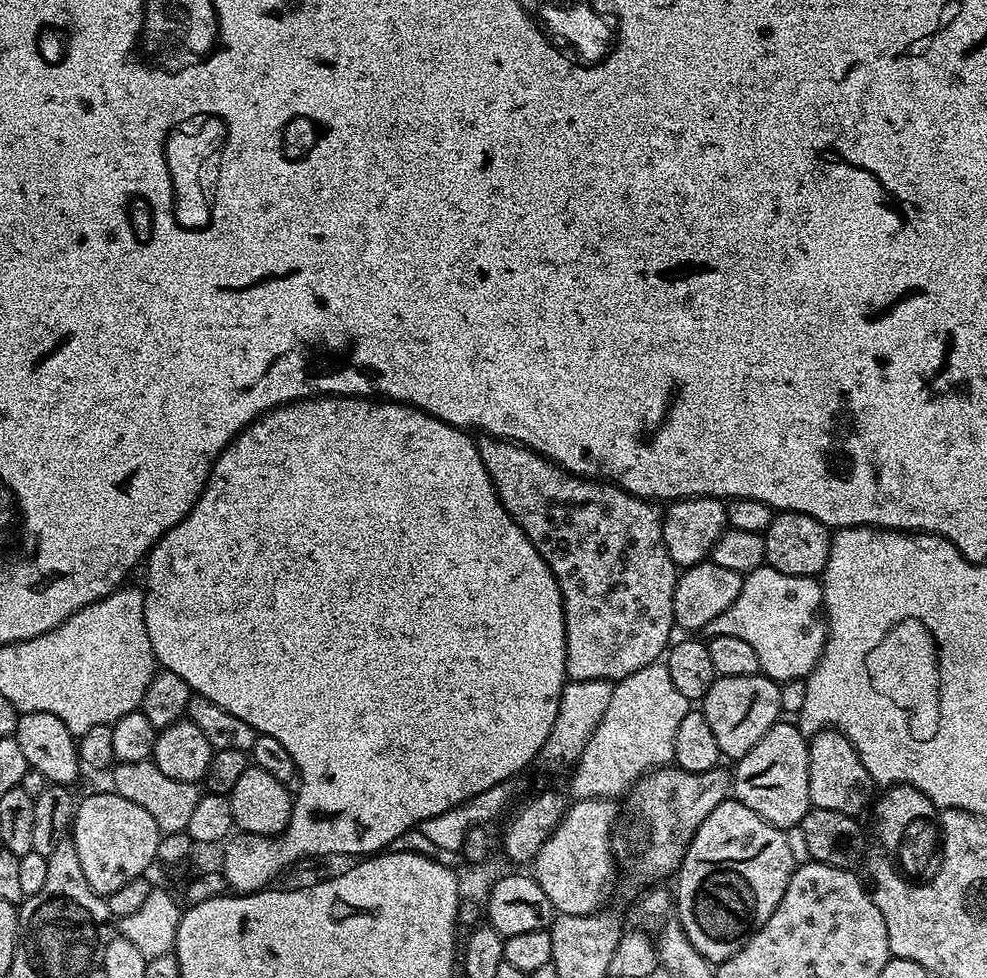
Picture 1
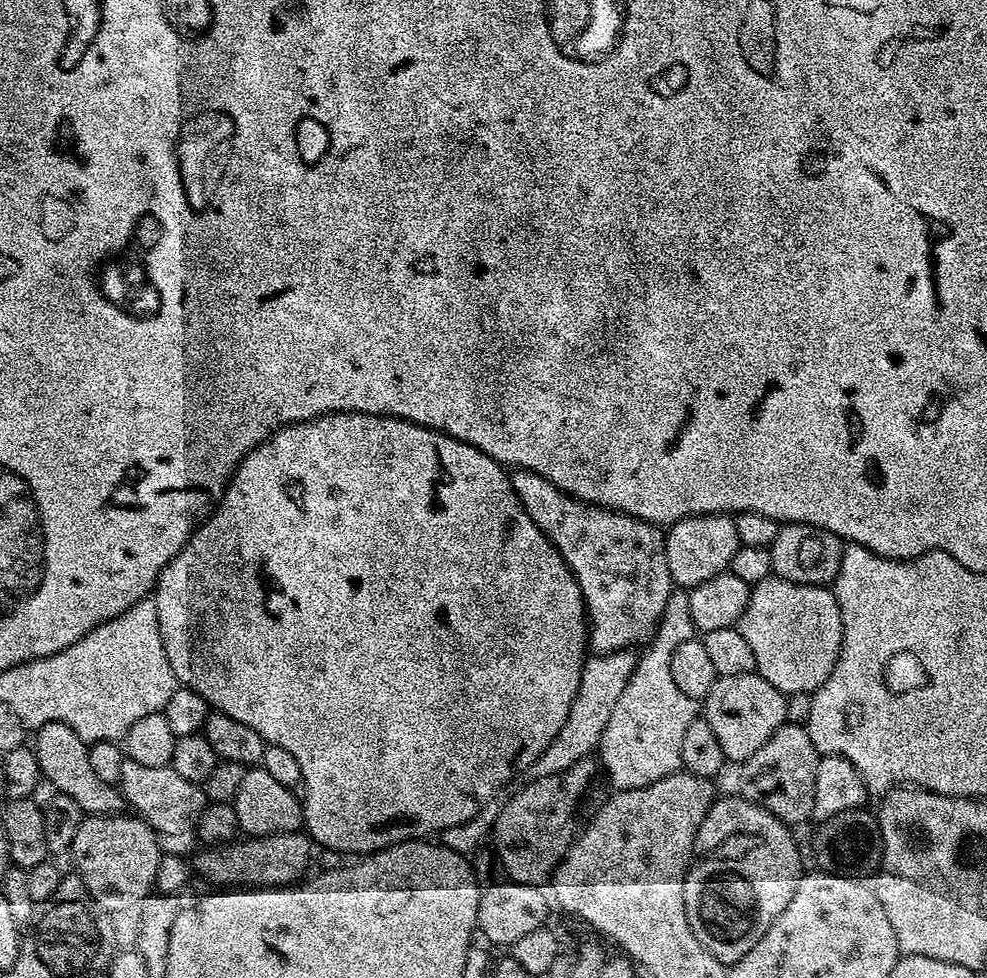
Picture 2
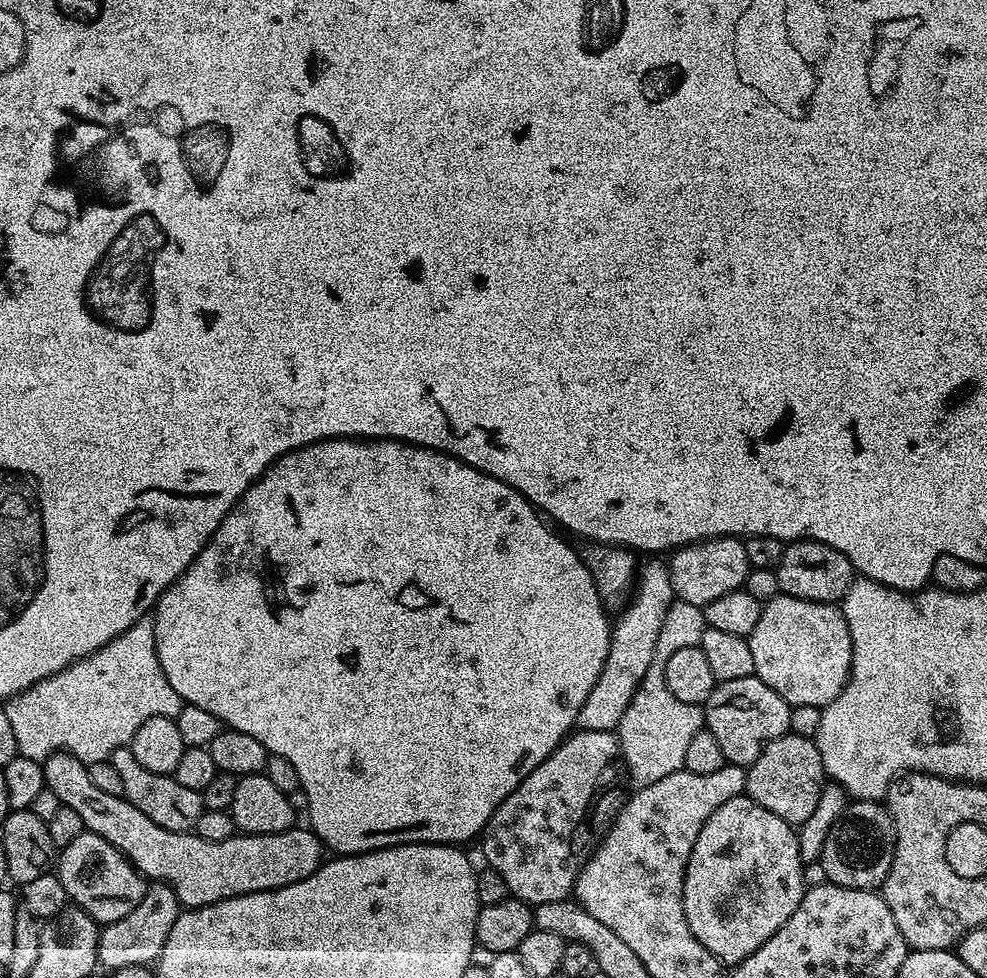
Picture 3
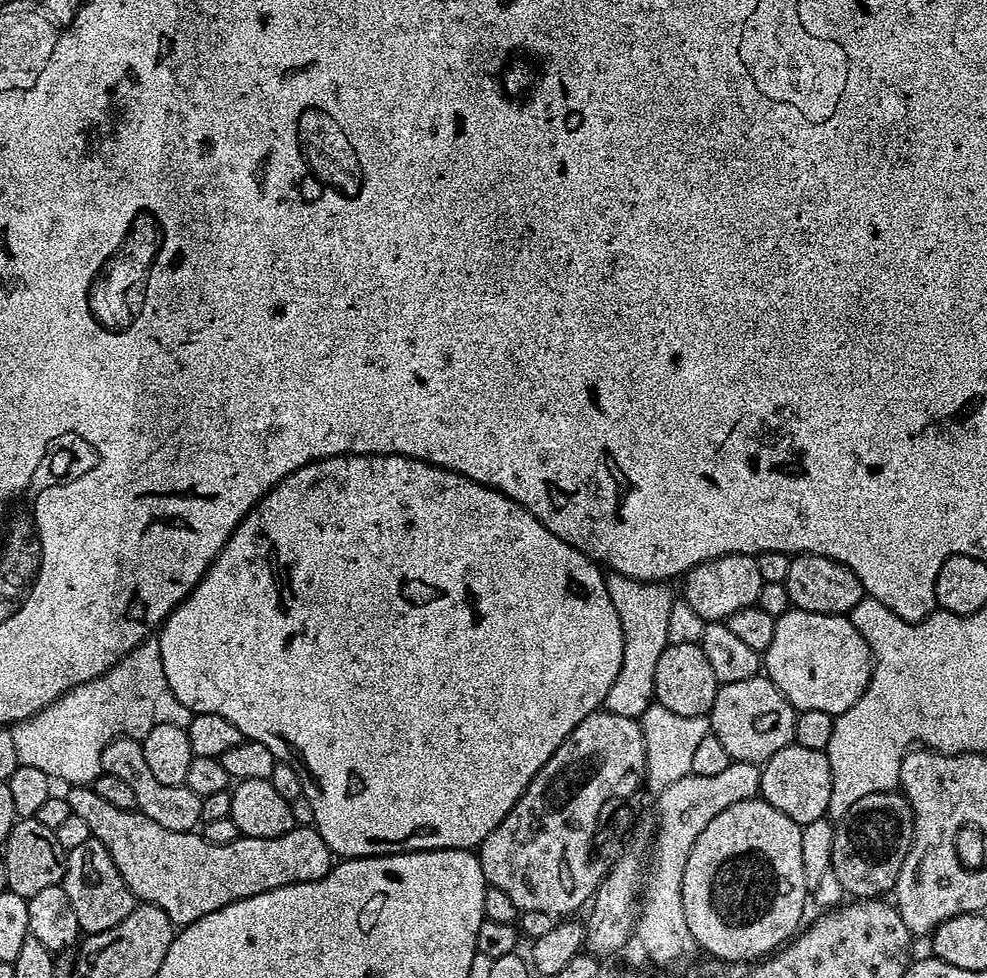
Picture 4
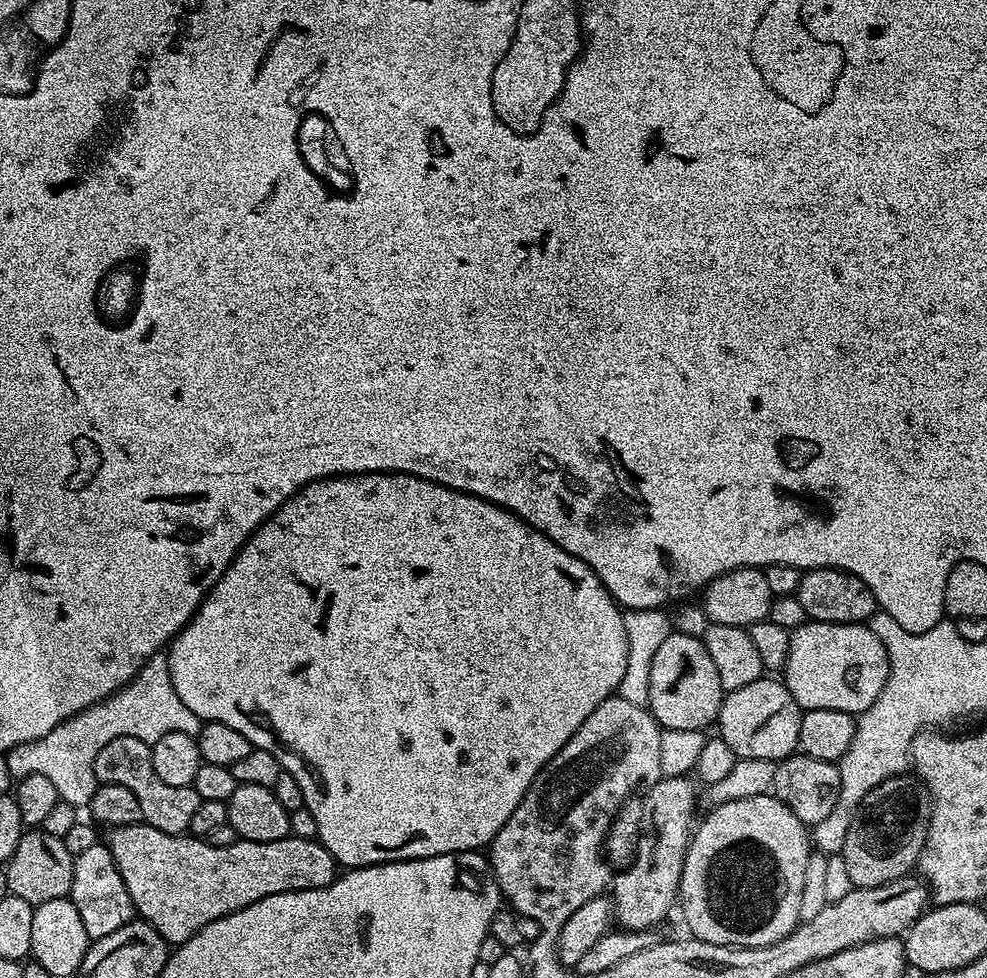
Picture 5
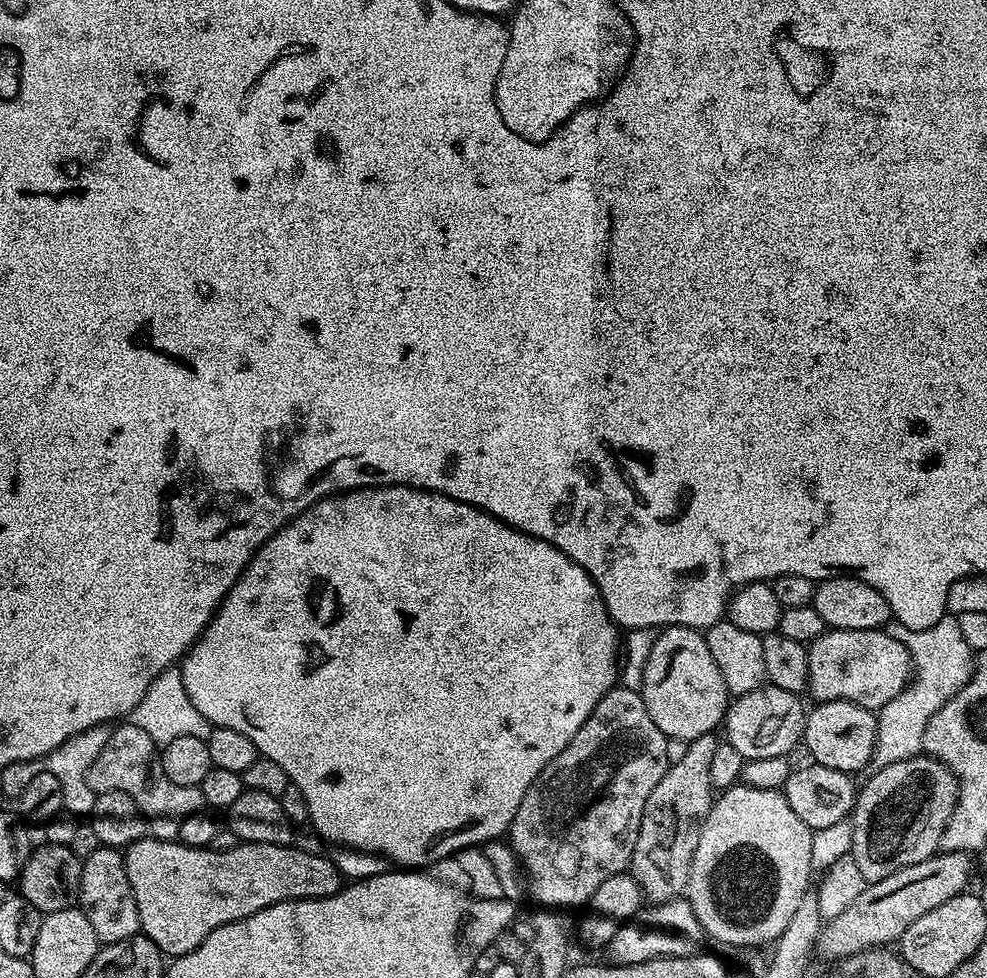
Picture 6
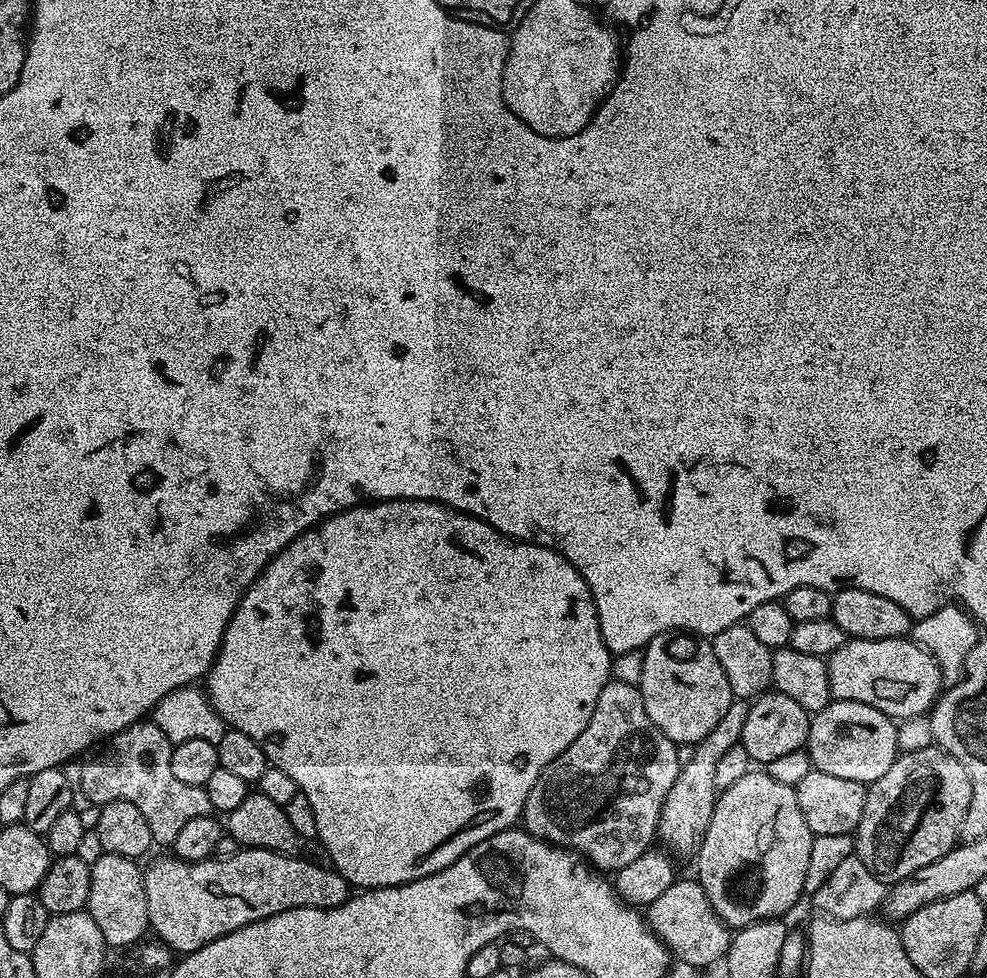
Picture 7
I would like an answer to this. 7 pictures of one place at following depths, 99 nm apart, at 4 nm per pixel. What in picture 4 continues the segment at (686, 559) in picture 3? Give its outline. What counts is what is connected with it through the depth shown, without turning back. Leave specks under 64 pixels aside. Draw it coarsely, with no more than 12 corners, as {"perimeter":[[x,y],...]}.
{"perimeter":[[719,556],[688,571],[683,603],[706,622],[753,607],[756,557]]}

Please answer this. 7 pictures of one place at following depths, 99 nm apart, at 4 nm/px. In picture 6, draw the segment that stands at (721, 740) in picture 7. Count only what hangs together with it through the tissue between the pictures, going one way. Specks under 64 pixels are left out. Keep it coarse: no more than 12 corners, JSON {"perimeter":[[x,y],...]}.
{"perimeter":[[712,734],[654,786],[630,874],[652,904],[687,893],[712,808]]}

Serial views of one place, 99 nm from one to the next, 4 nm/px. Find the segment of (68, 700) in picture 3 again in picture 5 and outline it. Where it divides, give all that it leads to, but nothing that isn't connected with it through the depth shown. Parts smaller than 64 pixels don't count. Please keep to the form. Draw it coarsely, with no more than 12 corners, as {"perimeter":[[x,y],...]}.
{"perimeter":[[151,656],[129,684],[6,753],[17,781],[42,774],[83,809],[94,758],[114,738],[151,746],[197,736],[168,657]]}

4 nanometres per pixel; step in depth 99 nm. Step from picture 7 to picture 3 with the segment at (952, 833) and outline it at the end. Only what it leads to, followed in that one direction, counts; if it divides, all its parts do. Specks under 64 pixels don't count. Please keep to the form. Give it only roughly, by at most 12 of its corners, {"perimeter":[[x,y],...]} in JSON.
{"perimeter":[[878,800],[849,803],[826,834],[827,883],[876,890],[896,827]]}

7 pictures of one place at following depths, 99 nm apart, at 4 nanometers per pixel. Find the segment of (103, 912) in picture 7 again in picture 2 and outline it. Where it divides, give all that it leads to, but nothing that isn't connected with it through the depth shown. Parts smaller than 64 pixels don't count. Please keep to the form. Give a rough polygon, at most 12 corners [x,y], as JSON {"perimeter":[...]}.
{"perimeter":[[135,814],[89,815],[75,875],[109,914],[153,891],[161,837]]}

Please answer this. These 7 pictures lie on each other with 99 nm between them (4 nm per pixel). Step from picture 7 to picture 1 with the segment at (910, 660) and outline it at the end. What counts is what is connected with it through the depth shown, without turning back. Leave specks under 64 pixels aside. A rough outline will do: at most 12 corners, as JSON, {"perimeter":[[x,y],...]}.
{"perimeter":[[744,576],[709,637],[742,638],[770,680],[804,680],[828,641],[821,581]]}

